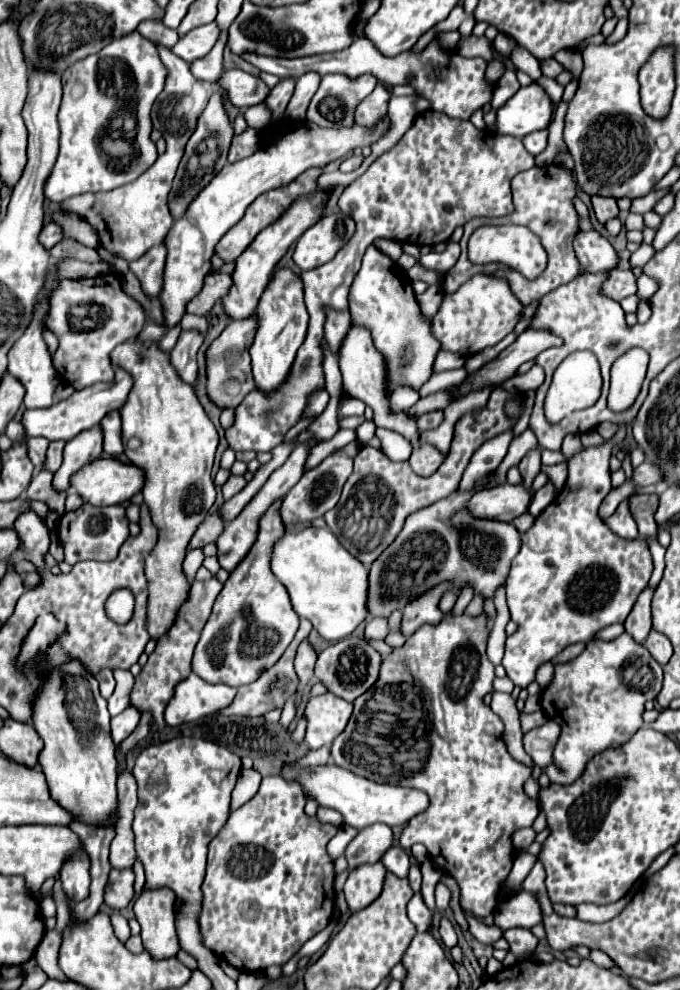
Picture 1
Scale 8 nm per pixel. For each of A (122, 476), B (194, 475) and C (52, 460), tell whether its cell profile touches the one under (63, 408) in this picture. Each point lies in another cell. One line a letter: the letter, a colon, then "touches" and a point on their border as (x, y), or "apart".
A: apart
B: touches (131, 386)
C: touches (57, 439)

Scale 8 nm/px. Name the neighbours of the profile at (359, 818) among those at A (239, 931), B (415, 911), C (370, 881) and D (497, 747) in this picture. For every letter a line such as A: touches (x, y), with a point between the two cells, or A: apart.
A: touches (301, 788)
B: apart
C: apart
D: touches (388, 784)

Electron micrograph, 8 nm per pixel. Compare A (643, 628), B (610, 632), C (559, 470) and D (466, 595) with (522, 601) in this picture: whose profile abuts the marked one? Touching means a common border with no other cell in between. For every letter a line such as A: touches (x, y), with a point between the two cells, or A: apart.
A: touches (634, 603)
B: touches (605, 626)
C: touches (567, 475)
D: apart

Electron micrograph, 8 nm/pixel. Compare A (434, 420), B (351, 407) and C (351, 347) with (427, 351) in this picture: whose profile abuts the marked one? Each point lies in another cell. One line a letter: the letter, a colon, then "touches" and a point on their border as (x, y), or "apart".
A: apart
B: apart
C: touches (377, 351)

